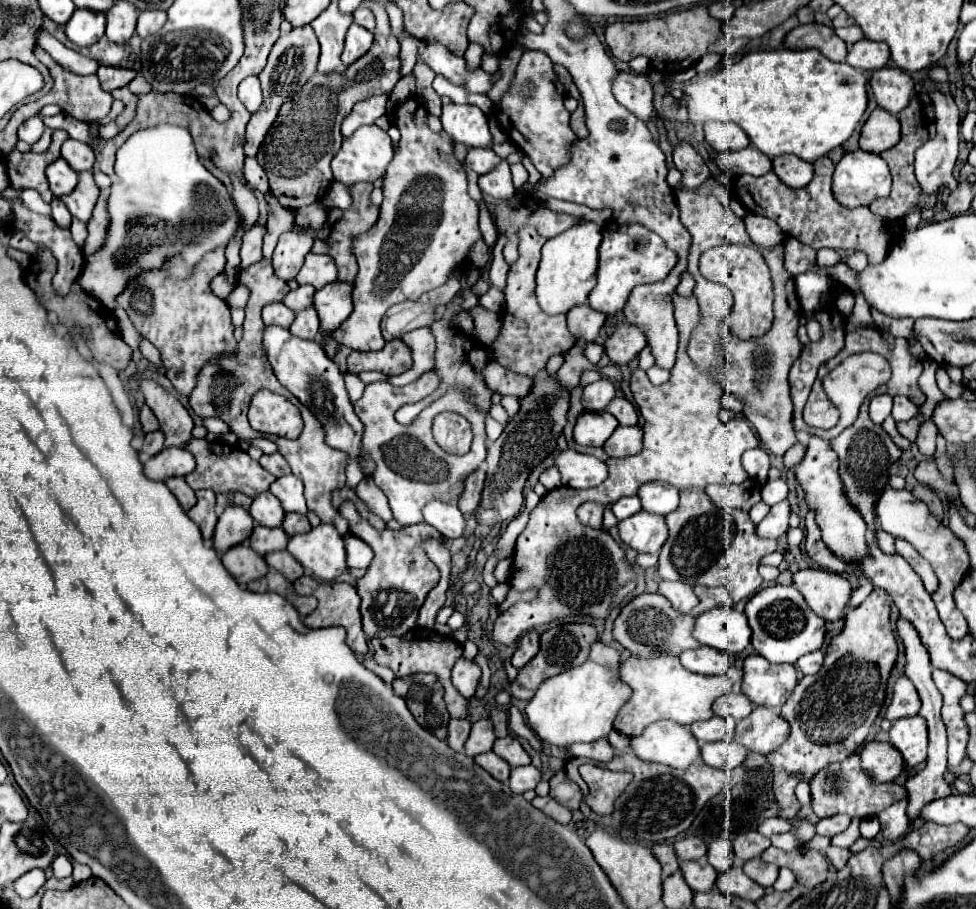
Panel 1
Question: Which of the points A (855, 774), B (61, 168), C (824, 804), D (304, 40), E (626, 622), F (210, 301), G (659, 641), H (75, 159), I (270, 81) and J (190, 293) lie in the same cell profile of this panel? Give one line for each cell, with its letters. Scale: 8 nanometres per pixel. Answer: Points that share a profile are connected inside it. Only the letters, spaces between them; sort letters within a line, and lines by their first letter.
A C
B
D I
E G
F J
H

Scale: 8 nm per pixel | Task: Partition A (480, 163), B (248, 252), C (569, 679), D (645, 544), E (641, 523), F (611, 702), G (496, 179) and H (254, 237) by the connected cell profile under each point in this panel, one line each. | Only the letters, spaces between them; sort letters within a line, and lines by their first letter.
A
B H
C F
D E
G

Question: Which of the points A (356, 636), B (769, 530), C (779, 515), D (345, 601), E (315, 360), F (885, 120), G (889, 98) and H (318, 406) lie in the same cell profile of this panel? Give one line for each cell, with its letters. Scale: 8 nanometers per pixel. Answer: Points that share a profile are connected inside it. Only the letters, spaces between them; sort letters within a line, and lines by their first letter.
A D
B C
E H
F
G

